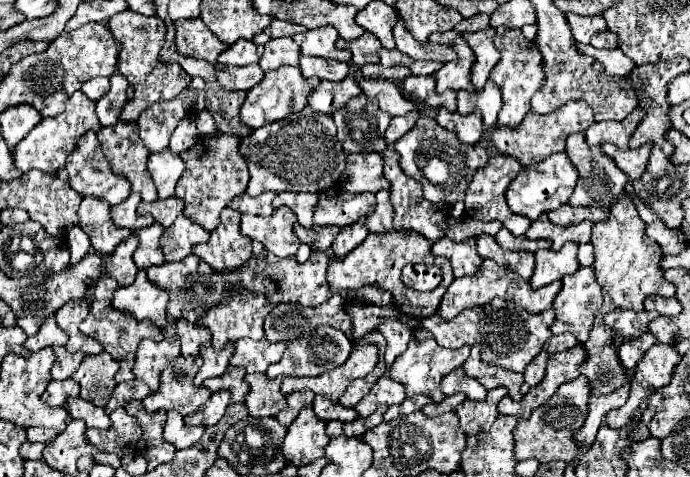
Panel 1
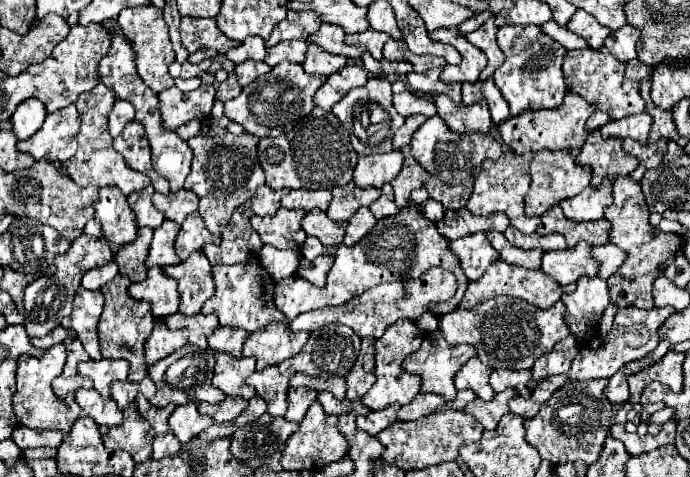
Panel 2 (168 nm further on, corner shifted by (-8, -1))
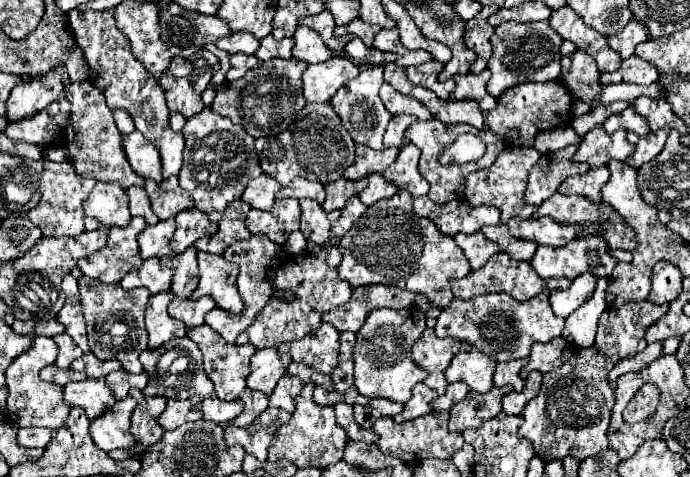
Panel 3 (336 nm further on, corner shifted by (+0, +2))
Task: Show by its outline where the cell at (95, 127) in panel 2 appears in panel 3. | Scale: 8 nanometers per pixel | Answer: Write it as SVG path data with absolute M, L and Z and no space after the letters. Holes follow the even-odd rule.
M84 81L84 83L72 83L68 87L66 99L72 103L72 123L66 129L68 157L74 163L78 175L94 177L96 181L106 181L106 183L116 181L122 185L122 189L128 189L132 185L144 187L144 179L132 171L124 155L122 133L114 125L112 111L108 109L104 95L98 89L94 89L90 81Z

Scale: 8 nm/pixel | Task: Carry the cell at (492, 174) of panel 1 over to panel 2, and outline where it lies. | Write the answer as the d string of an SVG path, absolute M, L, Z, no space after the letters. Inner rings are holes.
M504 152L498 160L484 160L482 162L482 170L474 182L474 192L472 198L468 200L466 208L472 214L478 216L488 216L488 214L496 214L502 212L508 216L510 224L514 228L518 228L522 234L532 234L538 228L540 218L530 218L524 214L524 196L530 188L530 174L528 174L528 164L530 164L532 154L514 154L514 152Z

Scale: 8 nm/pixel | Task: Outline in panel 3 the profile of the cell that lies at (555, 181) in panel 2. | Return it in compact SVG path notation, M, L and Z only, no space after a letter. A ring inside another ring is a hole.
M576 145L564 147L554 153L544 153L538 163L530 171L528 179L528 189L526 189L526 203L530 205L540 205L546 199L550 199L556 191L558 185L572 175L586 173L590 167L586 163L574 163L572 155L576 153Z

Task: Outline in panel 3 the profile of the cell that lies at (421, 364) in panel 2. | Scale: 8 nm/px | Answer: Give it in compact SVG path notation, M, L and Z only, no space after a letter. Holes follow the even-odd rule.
M426 329L424 335L418 339L418 343L414 343L412 347L412 357L414 363L418 363L422 369L428 371L426 377L426 385L430 389L434 389L438 395L444 395L448 381L444 377L446 367L450 365L450 359L458 353L460 349L460 341L458 339L450 339L450 337L436 337L434 329Z

